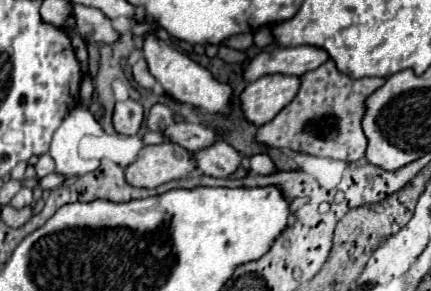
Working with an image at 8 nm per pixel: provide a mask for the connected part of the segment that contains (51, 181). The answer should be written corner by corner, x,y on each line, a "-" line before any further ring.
50,173
50,175
46,175
46,177
42,177
42,179
38,181
38,187
46,191
46,189
54,189
54,187
58,187
62,181
64,181
64,175

